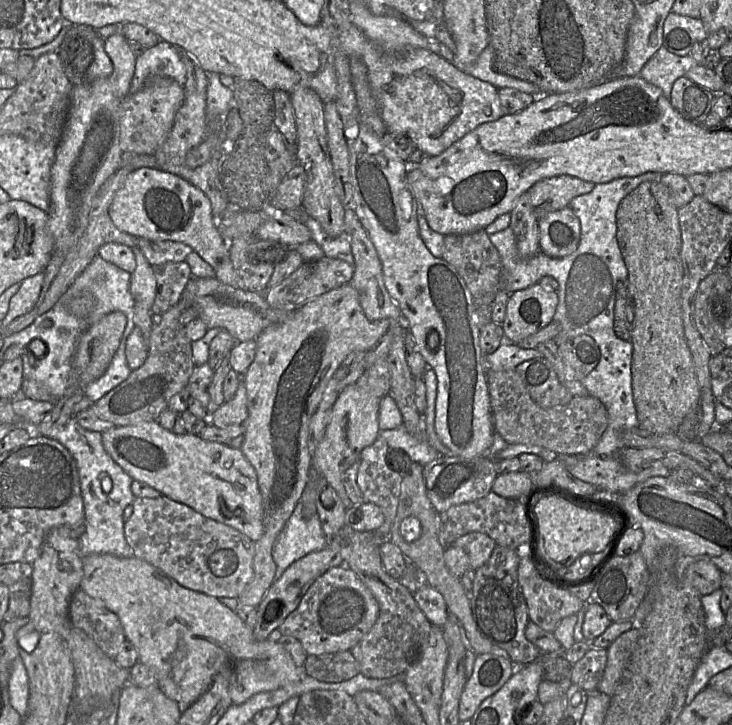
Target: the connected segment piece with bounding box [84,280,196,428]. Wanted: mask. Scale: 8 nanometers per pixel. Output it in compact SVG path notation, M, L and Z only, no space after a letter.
M189 280L178 304L162 315L154 316L146 361L132 370L127 379L85 409L89 417L109 421L116 425L115 428L157 421L167 409L170 398L186 387L196 366L193 362L192 341L185 333L185 324L196 316L196 309L192 307L195 290L196 283Z

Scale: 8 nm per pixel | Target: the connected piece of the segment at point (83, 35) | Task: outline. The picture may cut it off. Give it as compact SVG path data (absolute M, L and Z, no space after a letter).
M71 25L58 49L62 69L72 86L110 78L113 65L96 29Z

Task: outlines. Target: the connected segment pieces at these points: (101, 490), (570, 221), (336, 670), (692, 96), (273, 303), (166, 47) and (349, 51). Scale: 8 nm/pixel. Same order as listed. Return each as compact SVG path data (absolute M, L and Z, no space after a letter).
M75 416L69 419L53 439L72 454L79 472L84 507L84 526L79 537L81 556L111 554L123 558L132 557L133 552L124 535L123 512L127 506L132 505L135 498L131 490L133 479L106 452L102 433L84 429Z
M570 207L545 214L538 220L540 252L563 258L579 245L580 223Z
M350 650L307 655L304 673L322 682L340 682L359 673L358 664Z
M682 76L673 84L670 102L684 119L697 125L703 125L715 97L716 94L711 90Z
M324 256L315 262L303 262L296 271L280 284L268 289L265 299L272 308L294 310L297 306L304 304L308 300L350 283L352 276L352 265L337 258Z
M163 40L136 57L129 94L139 91L147 79L155 75L173 78L182 87L186 81L186 70L178 48Z
M353 24L341 36L340 48L349 58L359 57L366 65L386 132L409 137L428 157L440 155L479 125L504 116L493 85L465 74L430 50L385 52Z

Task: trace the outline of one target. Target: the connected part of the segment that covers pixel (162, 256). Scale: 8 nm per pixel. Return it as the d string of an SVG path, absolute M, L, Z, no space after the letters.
M138 238L137 247L151 266L185 261L186 257L193 251L190 246L182 242L146 238Z

